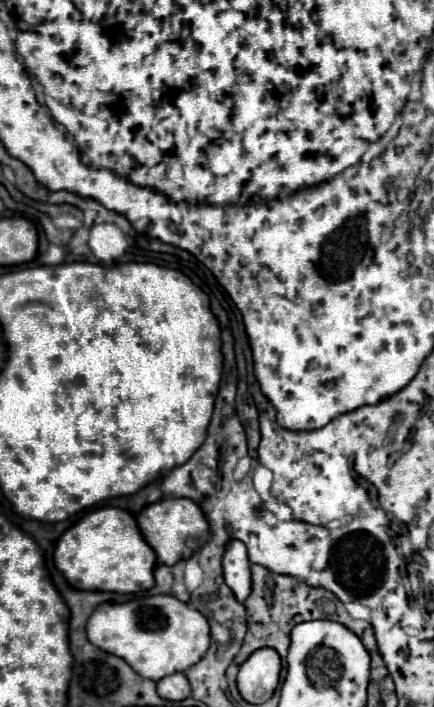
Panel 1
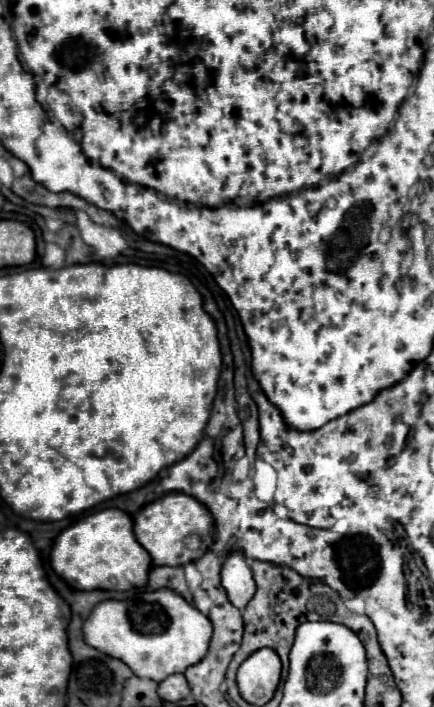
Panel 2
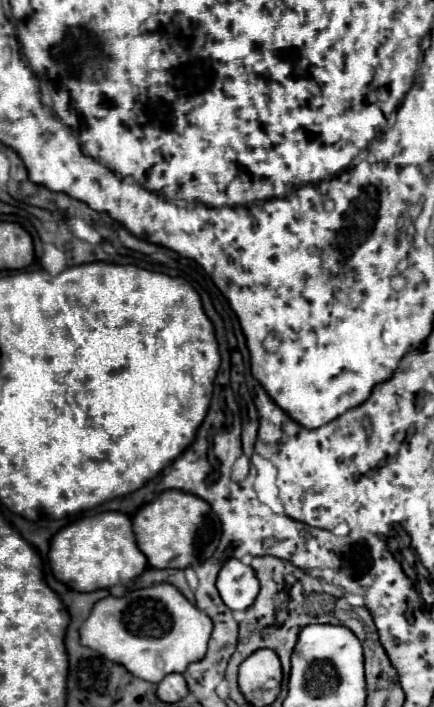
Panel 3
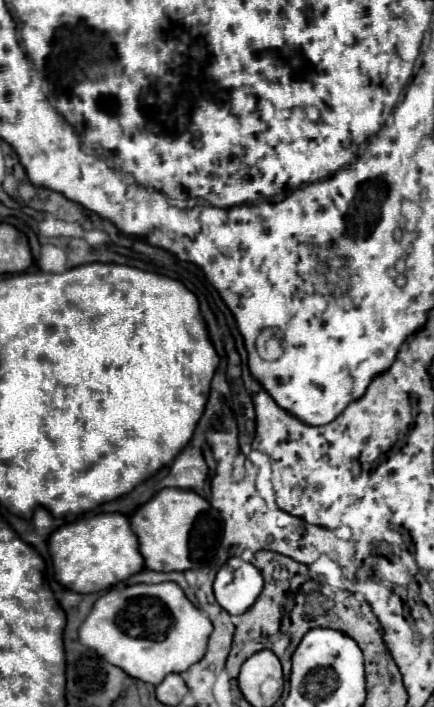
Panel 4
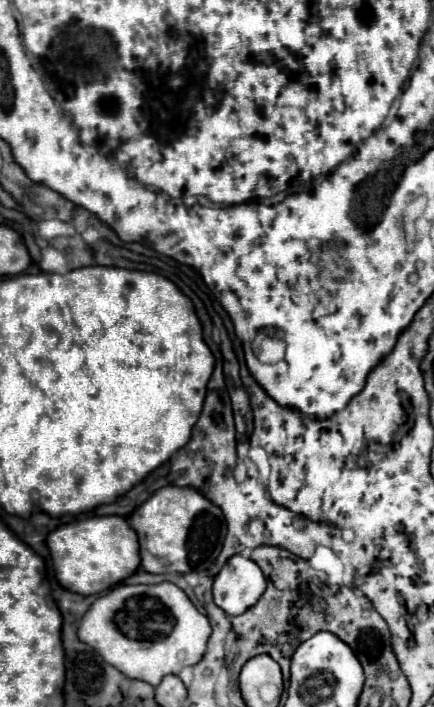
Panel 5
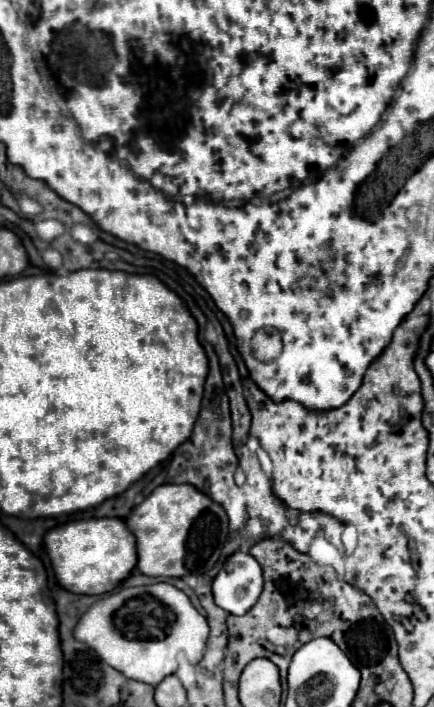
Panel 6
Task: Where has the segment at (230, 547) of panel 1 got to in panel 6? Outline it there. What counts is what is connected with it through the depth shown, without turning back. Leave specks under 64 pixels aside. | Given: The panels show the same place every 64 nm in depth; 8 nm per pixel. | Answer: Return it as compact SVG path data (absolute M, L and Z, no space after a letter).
M244 552L232 554L212 584L214 602L234 616L246 614L256 604L262 588L262 568L254 556Z

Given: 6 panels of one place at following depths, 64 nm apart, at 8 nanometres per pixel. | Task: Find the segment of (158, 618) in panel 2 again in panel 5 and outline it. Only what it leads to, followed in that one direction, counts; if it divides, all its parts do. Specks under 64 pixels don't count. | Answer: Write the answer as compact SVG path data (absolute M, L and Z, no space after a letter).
M162 582L154 586L120 584L112 588L108 594L100 596L84 614L78 628L78 638L90 648L94 648L108 664L118 668L128 678L144 680L156 686L164 676L180 674L182 668L198 664L206 652L206 642L210 632L212 628L208 618L202 612L198 612L198 608L188 600L188 596L176 584Z

